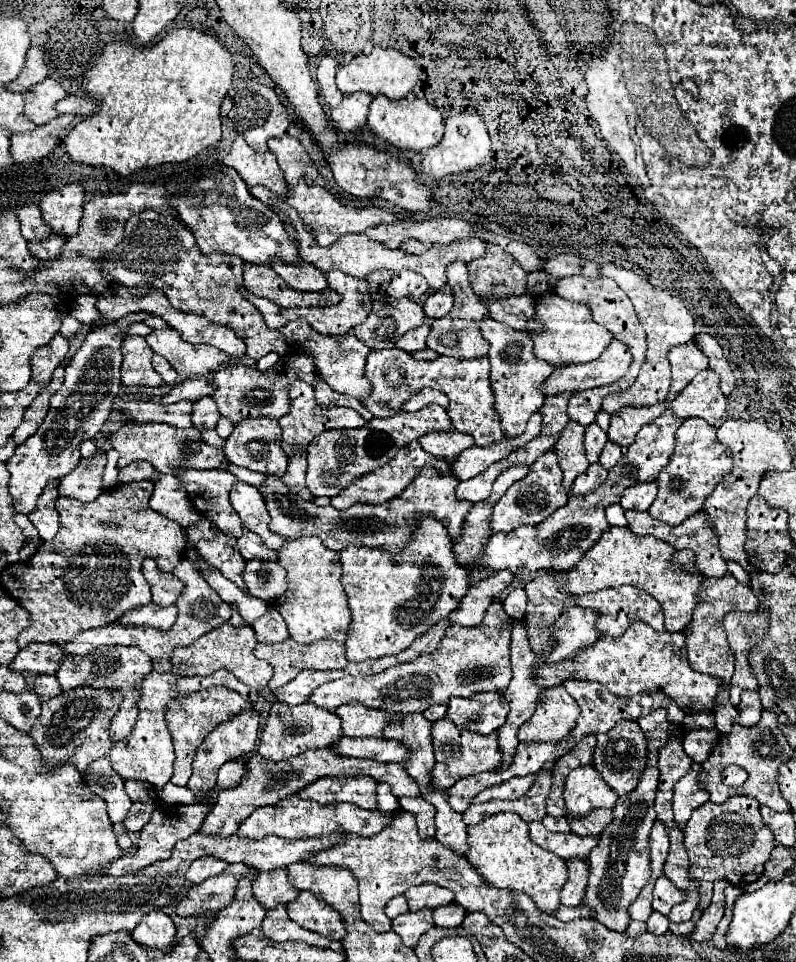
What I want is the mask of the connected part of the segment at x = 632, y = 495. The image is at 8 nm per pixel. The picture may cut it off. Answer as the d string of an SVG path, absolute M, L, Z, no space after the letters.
M637 483L629 489L625 489L623 497L621 497L621 507L627 509L635 509L635 511L647 511L653 503L653 499L657 497L657 483Z

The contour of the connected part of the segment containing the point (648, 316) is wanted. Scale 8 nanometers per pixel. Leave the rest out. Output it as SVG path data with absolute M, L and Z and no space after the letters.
M605 263L605 265L601 265L601 269L603 269L603 275L615 279L617 285L633 301L635 313L637 313L637 317L639 317L645 333L647 333L647 361L643 363L633 387L629 387L623 393L615 393L615 395L605 397L603 411L613 415L627 405L641 407L641 405L655 405L659 401L665 401L665 397L669 393L669 385L671 385L671 369L669 369L667 355L673 347L685 345L685 343L695 339L695 319L679 297L673 297L671 293L651 285L647 279L639 277L637 273L633 273L629 269L623 269L623 267L617 267L613 263Z

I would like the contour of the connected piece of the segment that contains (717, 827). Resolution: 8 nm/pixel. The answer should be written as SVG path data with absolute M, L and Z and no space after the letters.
M731 797L729 801L717 805L717 803L711 803L707 801L705 805L701 805L697 811L693 811L691 819L687 821L685 829L683 829L683 835L685 835L685 849L687 849L687 855L689 855L689 879L695 879L699 881L699 889L701 889L701 903L699 903L699 909L705 909L711 901L711 885L715 879L725 879L733 885L747 885L751 881L757 881L761 875L763 875L763 865L765 861L769 859L773 847L775 847L775 841L773 841L773 833L769 831L769 827L761 821L761 815L759 815L759 803L753 801L751 797Z

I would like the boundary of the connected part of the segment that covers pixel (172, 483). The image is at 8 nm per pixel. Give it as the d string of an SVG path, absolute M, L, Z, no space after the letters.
M163 475L161 481L155 483L155 493L151 497L151 507L165 517L177 521L181 527L193 527L203 517L197 513L189 495L181 485L181 479L175 475Z

